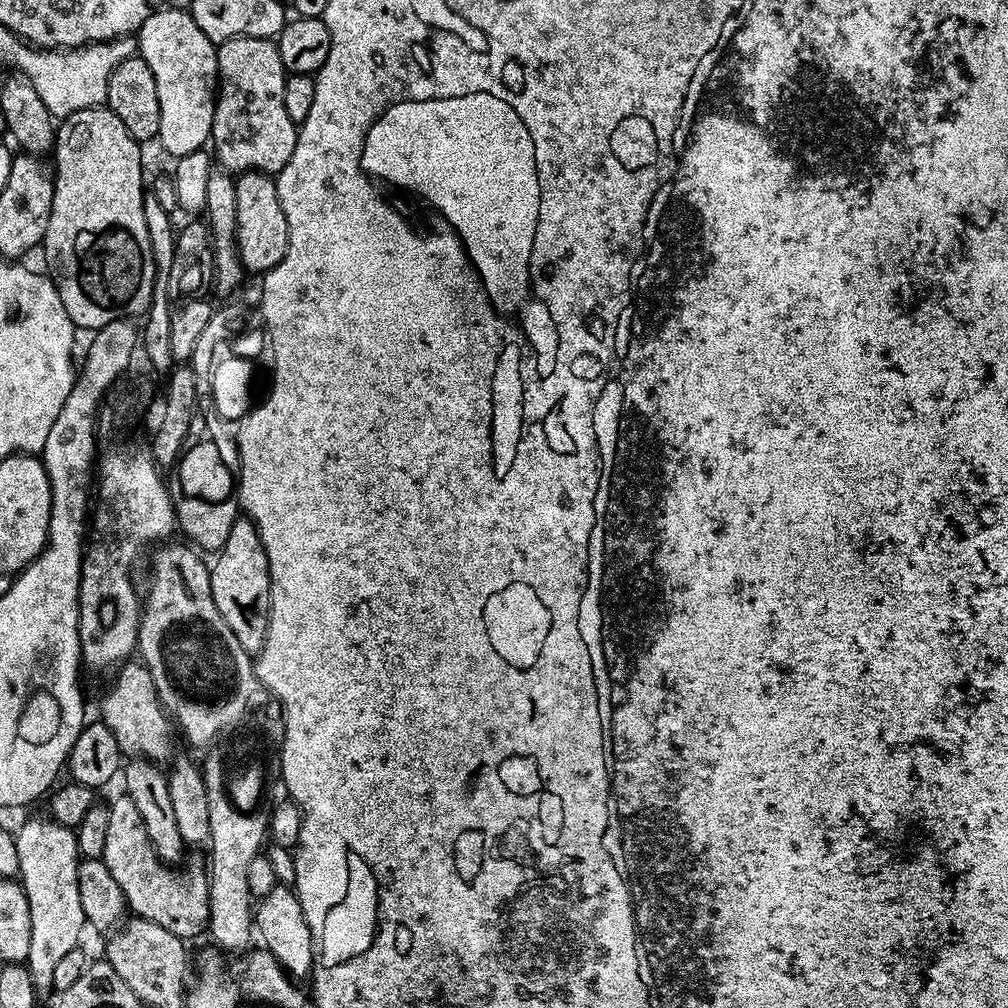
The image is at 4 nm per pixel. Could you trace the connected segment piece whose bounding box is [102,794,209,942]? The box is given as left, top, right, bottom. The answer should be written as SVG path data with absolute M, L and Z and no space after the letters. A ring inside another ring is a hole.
M126 794L111 801L110 827L102 859L114 876L114 882L122 886L128 907L137 917L156 922L185 942L208 928L209 877L205 865L192 864L185 872L171 872L168 869L171 867L153 850L138 809Z

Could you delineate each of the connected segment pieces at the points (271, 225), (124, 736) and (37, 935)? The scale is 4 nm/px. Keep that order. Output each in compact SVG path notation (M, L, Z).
M241 172L235 177L235 182L234 198L238 202L236 251L240 263L249 273L263 274L278 266L288 249L286 214L278 198L278 186L267 172Z
M125 663L115 675L116 681L113 682L112 689L105 694L104 701L100 704L99 719L110 730L110 734L114 734L125 757L145 758L153 762L164 762L164 759L167 761L173 755L173 725L158 698L158 690L154 686L154 678L150 678L150 670L143 663L132 663Z
M51 818L28 820L15 833L20 874L18 881L29 899L31 919L28 973L37 989L52 988L54 969L65 954L70 954L86 931L82 905L79 901L78 880L81 857L76 850L75 831Z

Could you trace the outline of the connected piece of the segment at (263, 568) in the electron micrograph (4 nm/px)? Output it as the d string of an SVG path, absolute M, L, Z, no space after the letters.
M237 518L234 526L230 526L224 547L215 553L213 560L216 561L210 564L210 590L214 594L214 606L218 606L218 614L222 614L226 626L234 630L234 638L238 638L242 650L259 654L268 629L268 612L272 609L272 579L254 521Z

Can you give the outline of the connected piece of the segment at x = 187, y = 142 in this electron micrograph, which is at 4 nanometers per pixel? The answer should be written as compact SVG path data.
M161 7L161 12L149 11L146 22L138 33L138 54L154 70L154 82L158 82L158 106L162 110L160 135L161 144L172 158L179 158L190 154L194 150L204 148L209 143L216 109L216 94L218 91L218 77L216 75L216 50L202 30L198 30L198 22L194 22L191 11L182 8Z

